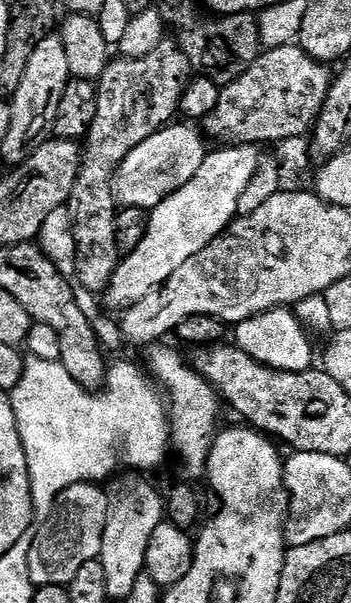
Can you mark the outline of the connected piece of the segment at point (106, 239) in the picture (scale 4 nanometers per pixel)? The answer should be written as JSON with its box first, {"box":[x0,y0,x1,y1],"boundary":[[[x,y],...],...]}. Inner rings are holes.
{"box":[68,40,194,295],"boundary":[[[166,40],[147,52],[147,56],[138,58],[114,57],[109,67],[103,72],[101,78],[96,79],[97,107],[95,108],[95,124],[91,124],[89,133],[83,139],[83,153],[79,176],[75,180],[75,188],[71,188],[68,200],[69,215],[73,218],[73,235],[77,241],[77,255],[73,274],[75,281],[83,284],[91,293],[100,295],[108,290],[111,276],[117,270],[117,263],[121,261],[122,254],[117,251],[117,212],[119,203],[113,192],[113,179],[123,160],[143,140],[152,134],[164,130],[166,126],[178,117],[181,109],[181,97],[187,88],[189,79],[194,73],[193,65],[181,51],[176,41]]]}

